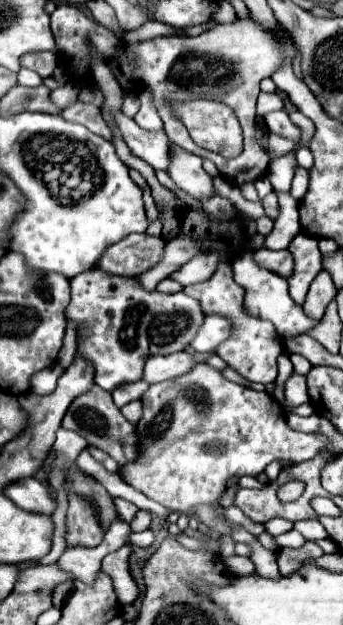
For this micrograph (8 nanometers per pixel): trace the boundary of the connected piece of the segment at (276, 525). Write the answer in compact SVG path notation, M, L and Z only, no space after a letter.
M271 519L271 521L265 523L265 527L267 527L267 533L269 535L281 535L285 531L291 531L293 529L293 523L287 521L287 519Z

